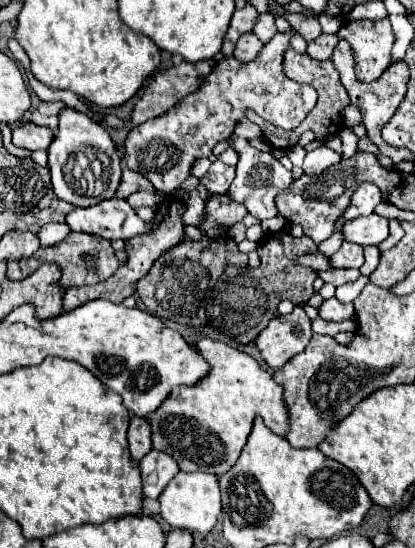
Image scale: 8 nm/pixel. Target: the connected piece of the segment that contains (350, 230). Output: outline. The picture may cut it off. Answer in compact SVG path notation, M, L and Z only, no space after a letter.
M368 214L354 218L342 226L344 242L354 242L360 246L378 246L388 236L388 220L378 214Z

